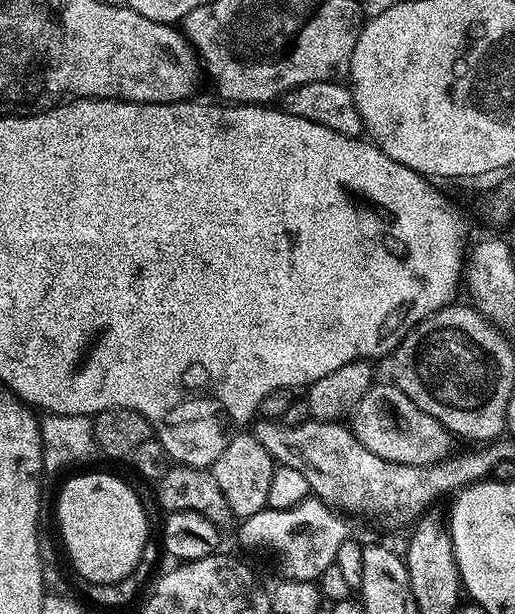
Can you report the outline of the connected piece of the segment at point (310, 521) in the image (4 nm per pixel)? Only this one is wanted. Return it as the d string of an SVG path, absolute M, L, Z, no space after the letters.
M315 497L290 509L269 509L265 507L254 515L241 520L238 541L250 551L266 551L275 557L276 567L283 580L316 581L326 569L335 564L338 548L348 533L339 514Z

